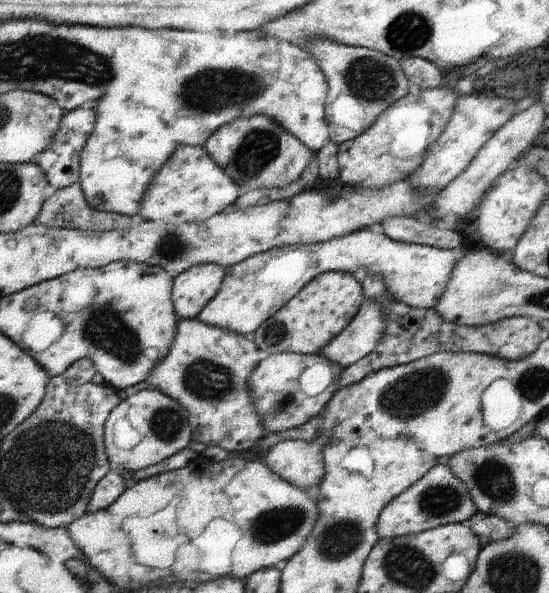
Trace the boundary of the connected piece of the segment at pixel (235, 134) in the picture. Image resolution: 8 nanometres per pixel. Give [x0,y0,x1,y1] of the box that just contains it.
[204,114,316,194]

